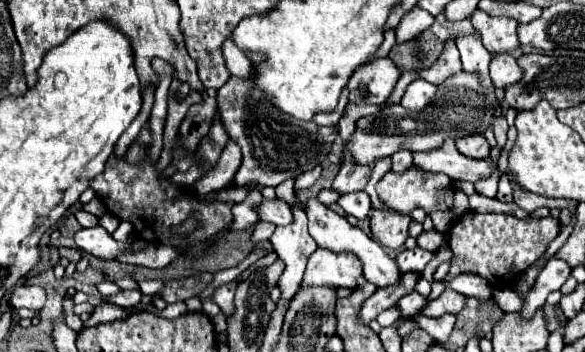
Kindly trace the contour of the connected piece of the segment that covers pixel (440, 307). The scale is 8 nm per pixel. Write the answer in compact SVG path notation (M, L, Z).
M446 288L440 298L430 300L430 304L419 314L422 314L422 316L432 316L432 318L444 316L444 314L454 314L456 316L462 308L464 308L464 296Z

